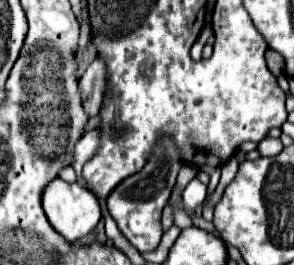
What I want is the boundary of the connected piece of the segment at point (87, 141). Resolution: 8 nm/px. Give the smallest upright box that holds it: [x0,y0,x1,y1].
[74,128,100,182]

